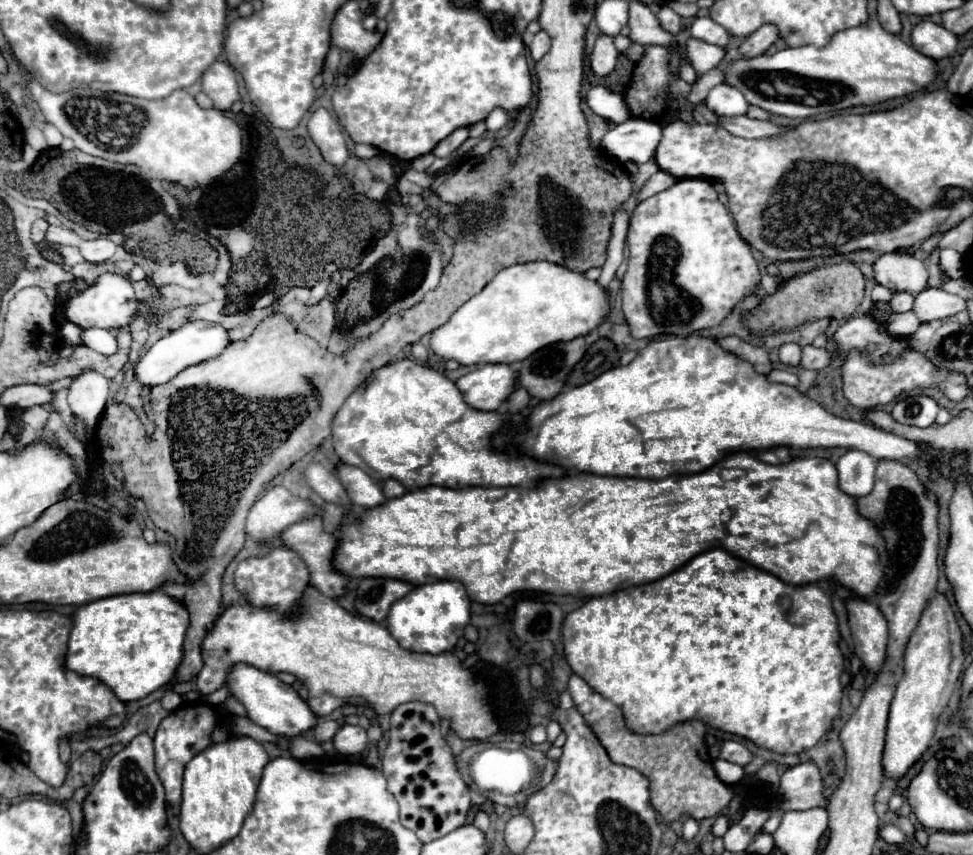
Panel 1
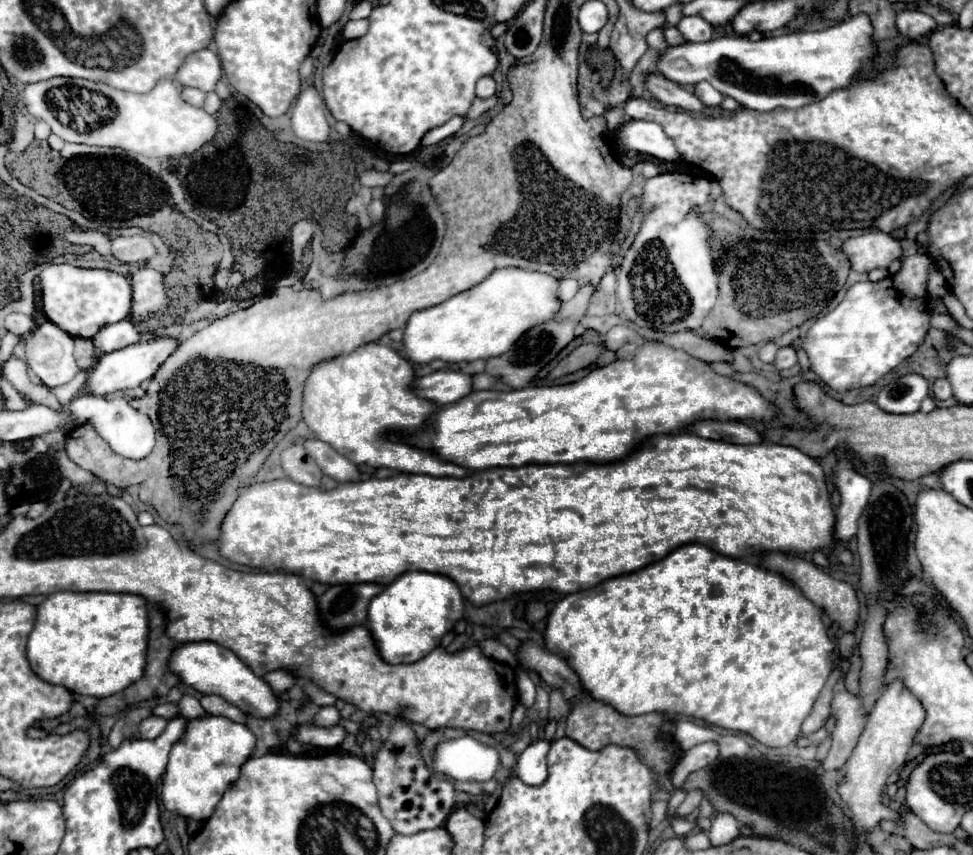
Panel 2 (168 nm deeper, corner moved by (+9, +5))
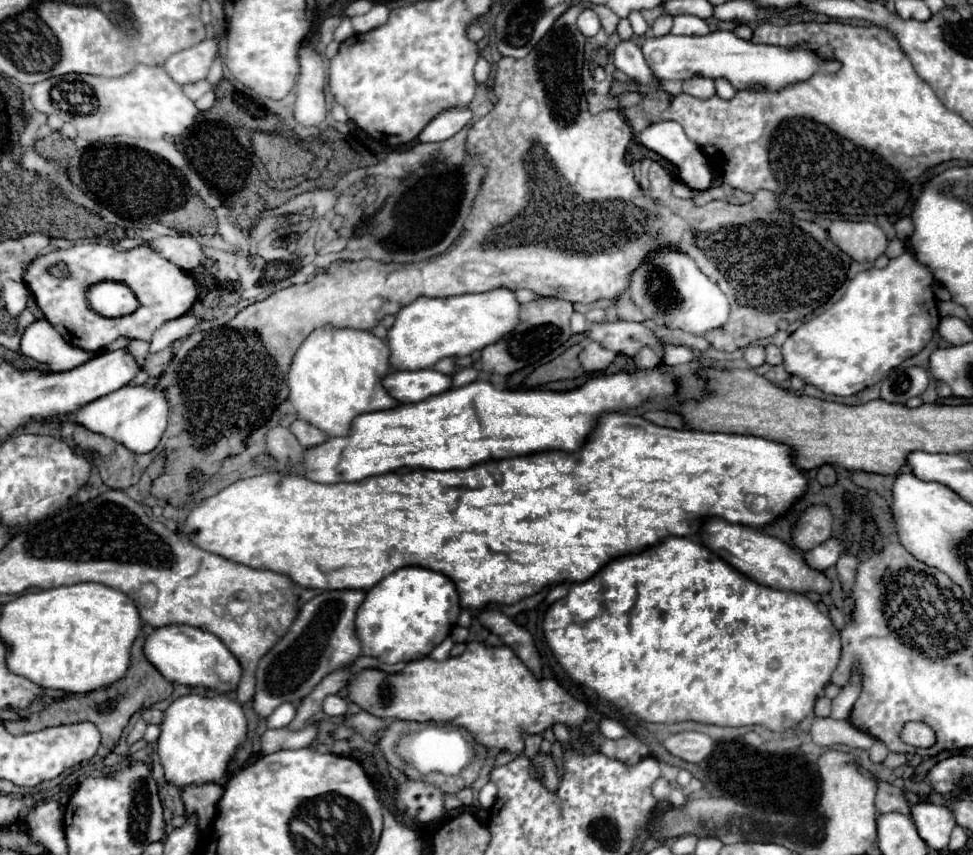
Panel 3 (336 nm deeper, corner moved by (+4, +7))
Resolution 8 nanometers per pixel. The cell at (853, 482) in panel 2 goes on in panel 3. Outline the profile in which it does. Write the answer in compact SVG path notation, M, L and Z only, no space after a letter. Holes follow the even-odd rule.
M831 537L831 539L827 539L825 543L821 543L819 547L815 547L813 551L803 553L803 557L805 557L805 561L807 561L811 567L815 567L815 569L819 569L819 571L825 571L827 567L831 567L831 565L837 563L837 559L839 559L843 547L845 547L845 545L843 545L843 539L841 539L841 537Z

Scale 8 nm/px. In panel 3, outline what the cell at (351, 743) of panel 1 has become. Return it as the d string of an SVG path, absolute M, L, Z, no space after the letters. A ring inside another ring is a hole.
M307 723L303 729L291 731L287 727L283 729L267 729L265 735L261 737L263 743L263 753L275 753L281 749L303 749L309 747L311 741L315 741L319 735L319 725L317 723Z

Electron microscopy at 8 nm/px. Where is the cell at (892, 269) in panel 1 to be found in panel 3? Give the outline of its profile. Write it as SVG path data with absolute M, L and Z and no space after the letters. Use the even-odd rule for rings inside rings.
M835 221L829 227L829 237L841 251L859 263L871 263L885 255L889 243L887 235L875 223Z

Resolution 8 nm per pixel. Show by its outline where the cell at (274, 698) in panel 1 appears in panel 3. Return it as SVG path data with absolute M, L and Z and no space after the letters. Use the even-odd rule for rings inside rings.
M167 625L155 629L147 637L143 651L167 681L179 685L205 687L219 693L231 693L237 689L243 675L239 661L213 633L189 625Z

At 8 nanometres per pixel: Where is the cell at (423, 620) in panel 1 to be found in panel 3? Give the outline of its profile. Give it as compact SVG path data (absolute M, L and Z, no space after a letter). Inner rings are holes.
M403 567L387 575L383 581L379 581L375 587L367 591L367 597L357 611L355 627L357 627L357 637L361 639L363 655L375 657L381 663L415 661L429 655L449 635L449 631L459 619L459 613L461 613L461 603L457 597L457 589L453 581L449 581L449 577L425 567Z

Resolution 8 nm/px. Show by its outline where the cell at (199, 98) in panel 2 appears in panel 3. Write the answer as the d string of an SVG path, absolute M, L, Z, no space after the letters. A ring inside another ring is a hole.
M197 81L197 83L189 83L189 85L183 87L185 95L189 99L193 99L193 101L197 101L199 97L203 97L209 89L211 89L211 83L207 83L207 81Z

